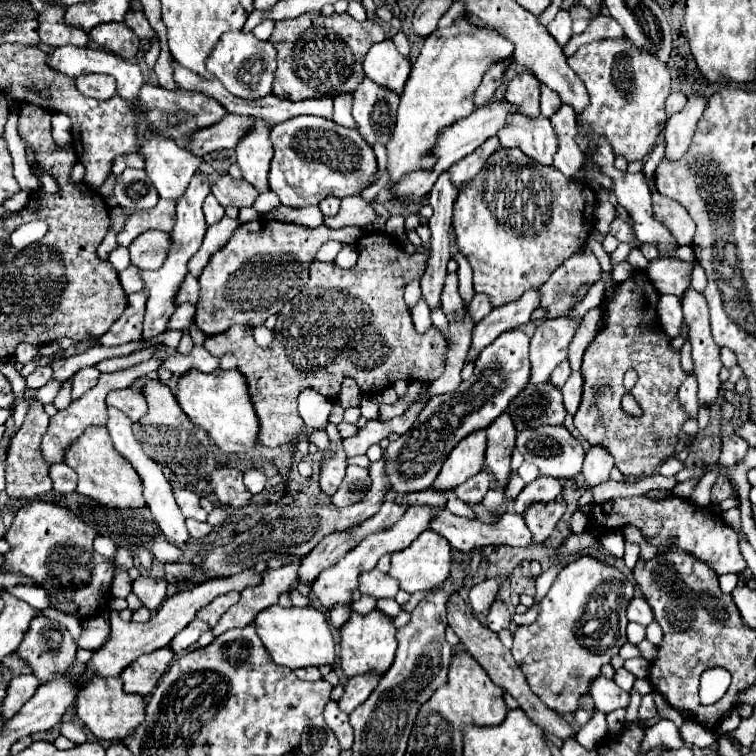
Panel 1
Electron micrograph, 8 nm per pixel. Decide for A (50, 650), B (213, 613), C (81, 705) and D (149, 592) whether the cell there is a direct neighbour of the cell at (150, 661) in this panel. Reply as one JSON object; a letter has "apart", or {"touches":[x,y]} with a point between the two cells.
{"A":"apart","B":"apart","C":{"touches":[130,692]},"D":"apart"}

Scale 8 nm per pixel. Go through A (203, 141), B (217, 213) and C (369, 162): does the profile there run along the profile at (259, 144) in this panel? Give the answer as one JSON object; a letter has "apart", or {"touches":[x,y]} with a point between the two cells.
{"A":{"touches":[244,134]},"B":"apart","C":{"touches":[271,158]}}

